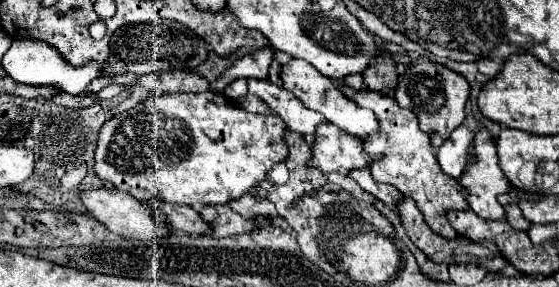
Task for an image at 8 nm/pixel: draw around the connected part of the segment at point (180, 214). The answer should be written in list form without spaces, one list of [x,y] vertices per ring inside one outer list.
[[[151,202],[155,214],[163,214],[167,218],[167,224],[171,226],[171,230],[181,230],[187,234],[209,234],[211,226],[203,220],[203,216],[193,210],[191,206],[175,206],[169,202]]]

